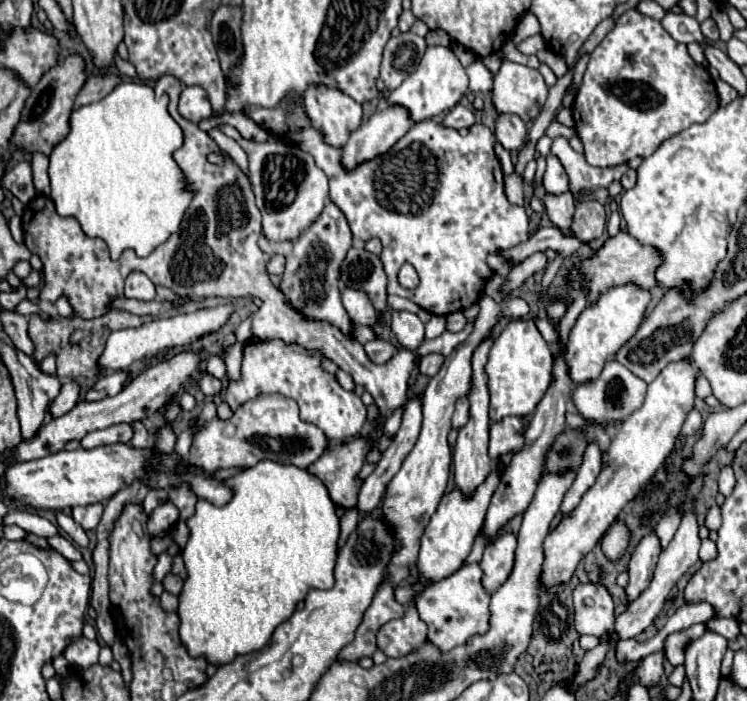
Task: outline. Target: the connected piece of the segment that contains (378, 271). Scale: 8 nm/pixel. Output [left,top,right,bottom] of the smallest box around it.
[339,241,387,313]

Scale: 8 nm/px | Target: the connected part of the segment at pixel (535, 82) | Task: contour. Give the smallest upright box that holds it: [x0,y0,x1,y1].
[493,61,547,121]

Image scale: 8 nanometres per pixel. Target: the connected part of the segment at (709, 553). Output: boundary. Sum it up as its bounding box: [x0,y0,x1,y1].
[699,539,717,561]

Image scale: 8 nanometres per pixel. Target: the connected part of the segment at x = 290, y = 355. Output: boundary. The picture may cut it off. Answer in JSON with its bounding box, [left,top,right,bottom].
[225,341,367,441]

